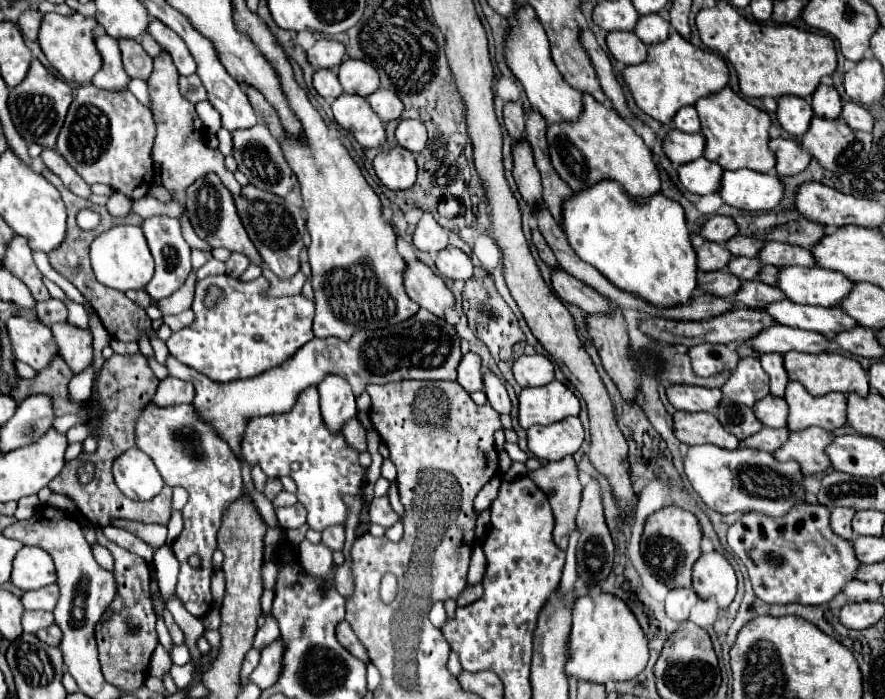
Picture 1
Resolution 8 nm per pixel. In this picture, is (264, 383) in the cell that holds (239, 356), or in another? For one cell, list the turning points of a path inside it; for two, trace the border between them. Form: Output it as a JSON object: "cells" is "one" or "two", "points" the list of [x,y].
{"cells":"two","points":[[186,366],[209,377],[212,381],[235,381],[255,377],[264,371],[279,367],[284,361],[291,359],[304,346]]}

